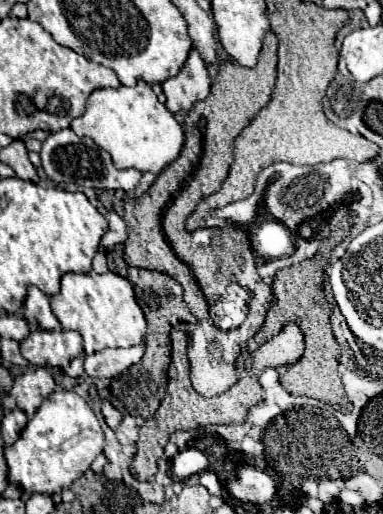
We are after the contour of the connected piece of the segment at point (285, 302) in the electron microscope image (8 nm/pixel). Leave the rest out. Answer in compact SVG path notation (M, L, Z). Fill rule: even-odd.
M343 243L343 245L335 245L335 247L331 247L331 255L329 255L329 259L325 259L325 257L319 253L318 249L315 257L305 259L305 261L301 261L301 263L297 263L297 265L287 267L287 269L282 269L286 268L285 261L283 261L285 258L269 260L267 265L261 267L263 273L271 273L273 277L275 276L275 281L273 281L273 295L275 295L275 299L273 299L269 311L267 311L267 319L265 319L263 327L255 333L255 339L269 339L269 337L277 335L287 323L295 323L295 325L299 325L301 331L303 331L303 335L305 335L305 353L303 353L303 357L301 357L297 363L293 363L293 365L289 365L289 367L279 367L279 369L277 369L277 371L279 371L279 381L281 381L281 385L283 385L289 393L293 393L293 395L313 397L313 399L325 401L325 403L329 403L329 405L333 405L333 401L347 401L347 395L345 395L345 389L343 389L341 377L339 377L339 373L337 373L337 365L339 365L339 345L337 345L337 341L335 341L335 337L333 337L333 331L347 331L349 334L353 333L348 325L347 329L333 329L333 327L329 325L329 313L331 319L331 309L329 309L327 297L325 297L325 293L323 293L323 281L325 281L328 267L333 267L333 265L335 265L335 263L347 253L347 247L349 247L349 243L347 243L347 245Z

